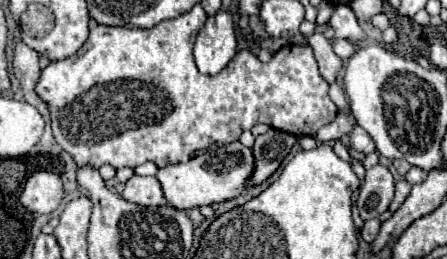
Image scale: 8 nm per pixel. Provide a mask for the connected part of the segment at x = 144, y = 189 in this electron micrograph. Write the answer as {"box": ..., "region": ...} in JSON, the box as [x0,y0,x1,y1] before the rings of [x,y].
{"box":[122,174,166,206],"region":[[[134,174],[126,182],[122,196],[128,202],[140,204],[140,206],[162,206],[162,204],[166,204],[162,186],[160,186],[156,176],[136,176]]]}

